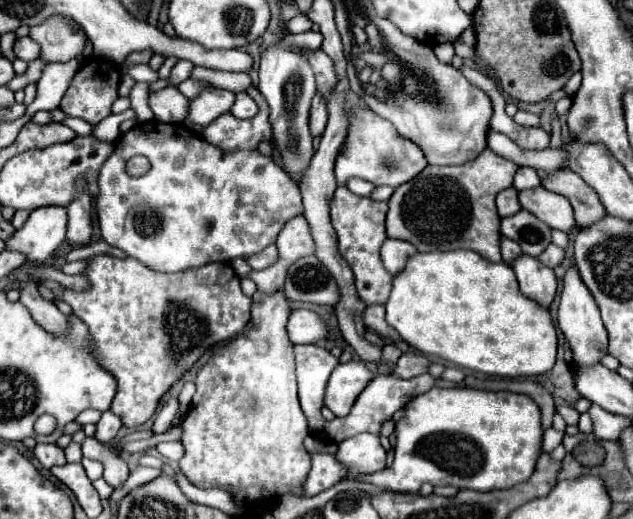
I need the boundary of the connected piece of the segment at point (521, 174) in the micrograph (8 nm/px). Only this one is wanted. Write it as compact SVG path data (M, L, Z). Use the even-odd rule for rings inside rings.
M519 167L517 175L515 175L515 183L513 183L513 187L515 187L517 191L535 189L535 187L539 187L539 185L541 185L541 179L539 179L539 175L535 173L535 169L531 169L531 167Z

